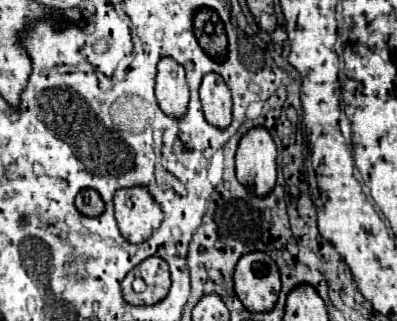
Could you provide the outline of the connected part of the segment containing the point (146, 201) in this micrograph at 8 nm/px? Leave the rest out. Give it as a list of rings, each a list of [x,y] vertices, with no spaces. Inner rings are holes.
[[[131,187],[115,193],[115,219],[121,235],[129,243],[143,243],[159,229],[163,211],[147,187]]]

